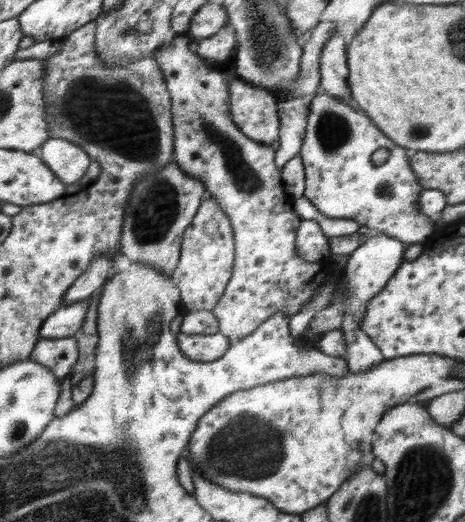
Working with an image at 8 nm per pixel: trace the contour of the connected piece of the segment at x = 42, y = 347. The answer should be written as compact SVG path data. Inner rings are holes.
M63 337L59 339L40 339L35 344L30 358L42 363L55 374L60 381L73 375L73 367L79 357L76 337Z

